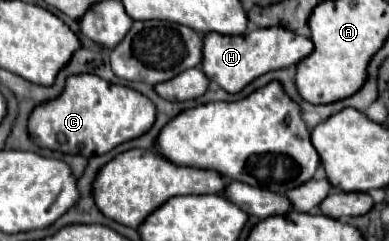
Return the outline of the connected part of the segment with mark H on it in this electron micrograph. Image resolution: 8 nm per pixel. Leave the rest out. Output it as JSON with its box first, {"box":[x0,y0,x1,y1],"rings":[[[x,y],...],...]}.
{"box":[202,27,314,93],"rings":[[[266,27],[254,29],[242,35],[220,35],[220,33],[206,33],[204,35],[204,49],[202,49],[202,71],[204,75],[218,83],[228,93],[238,93],[246,83],[252,79],[282,67],[292,67],[310,51],[314,49],[308,37],[300,37],[294,31],[284,31],[284,27]]]}

